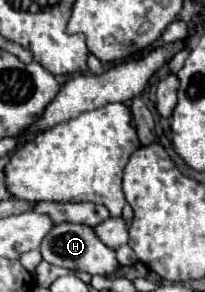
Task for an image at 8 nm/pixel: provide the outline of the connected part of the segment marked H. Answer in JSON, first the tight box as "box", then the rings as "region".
{"box":[41,223,119,275],"region":[[[73,223],[55,225],[53,231],[41,243],[41,255],[51,265],[59,265],[59,267],[65,267],[65,269],[77,269],[77,271],[87,271],[91,275],[109,275],[119,267],[119,263],[115,259],[115,251],[105,247],[97,239],[93,229],[87,227],[87,225],[73,225]]]}

